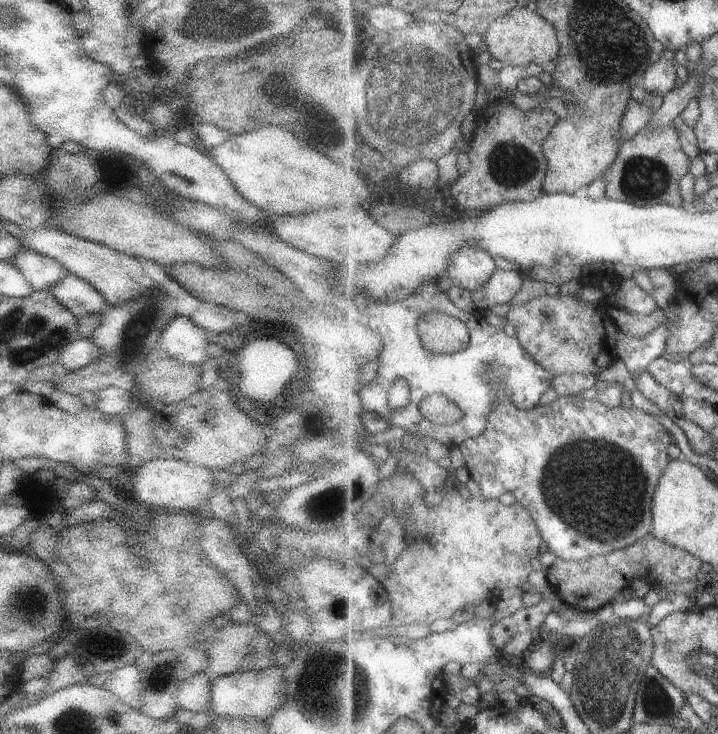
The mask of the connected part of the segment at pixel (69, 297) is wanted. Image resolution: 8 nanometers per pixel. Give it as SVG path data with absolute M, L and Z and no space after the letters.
M66 272L66 276L46 292L53 294L54 298L78 319L86 314L103 312L108 305L102 294L72 272Z

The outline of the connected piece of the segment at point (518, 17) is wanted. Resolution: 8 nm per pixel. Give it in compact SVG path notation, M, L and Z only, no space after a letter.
M515 8L508 15L496 19L490 30L485 34L485 49L488 50L494 59L501 60L507 67L528 66L534 63L548 64L561 56L561 37L558 29L543 16L532 11L530 8Z

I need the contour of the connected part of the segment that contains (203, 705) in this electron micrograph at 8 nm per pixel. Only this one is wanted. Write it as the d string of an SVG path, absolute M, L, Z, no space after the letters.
M204 672L190 674L178 688L179 706L194 713L211 712L212 681Z

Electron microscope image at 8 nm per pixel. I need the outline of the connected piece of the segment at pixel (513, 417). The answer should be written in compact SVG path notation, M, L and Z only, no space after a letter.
M578 395L559 396L553 403L538 408L522 410L510 398L500 396L496 410L490 414L489 427L479 437L474 437L462 443L460 448L466 458L466 465L472 470L472 479L481 487L480 496L484 499L515 499L529 508L534 514L538 528L544 537L546 549L554 552L558 557L570 561L590 559L598 555L628 548L640 540L645 539L653 531L654 514L653 502L657 495L657 488L662 476L668 470L673 459L670 458L670 444L674 442L673 434L656 418L653 413L630 406L610 408L598 399L586 399Z

